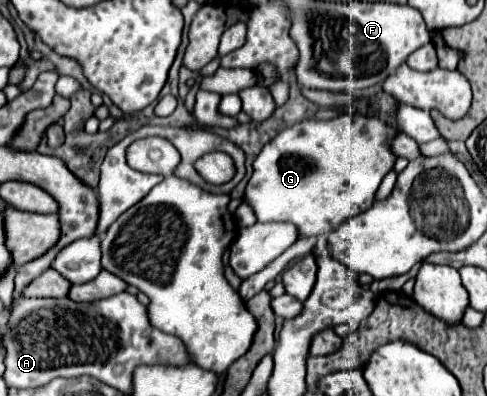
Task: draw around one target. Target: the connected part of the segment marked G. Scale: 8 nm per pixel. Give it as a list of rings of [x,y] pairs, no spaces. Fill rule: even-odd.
[[[344,113],[328,121],[304,119],[286,127],[262,147],[254,161],[254,173],[246,185],[244,199],[258,221],[288,221],[296,225],[298,237],[324,237],[342,225],[344,219],[360,215],[376,201],[376,191],[384,175],[392,171],[396,163],[396,155],[390,149],[390,139],[396,135],[398,131],[378,117],[360,113]]]

